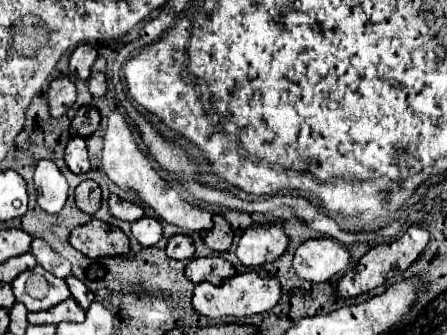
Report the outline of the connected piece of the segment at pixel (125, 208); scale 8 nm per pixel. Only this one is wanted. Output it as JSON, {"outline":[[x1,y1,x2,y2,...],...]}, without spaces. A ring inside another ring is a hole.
{"outline":[[110,195,108,205,110,205,110,215,112,217,128,221,128,223,134,223,136,219,144,217,144,209,140,205,130,203,130,201,122,201,118,195]]}

